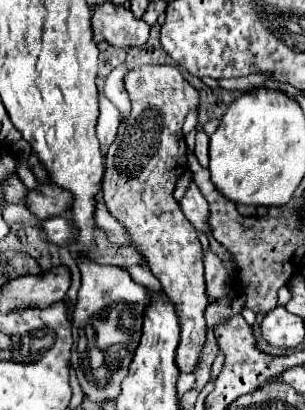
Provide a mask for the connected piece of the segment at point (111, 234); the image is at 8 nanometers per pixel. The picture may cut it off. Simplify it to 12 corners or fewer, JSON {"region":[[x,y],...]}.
{"region":[[97,202],[95,220],[115,246],[131,246],[127,230]]}

